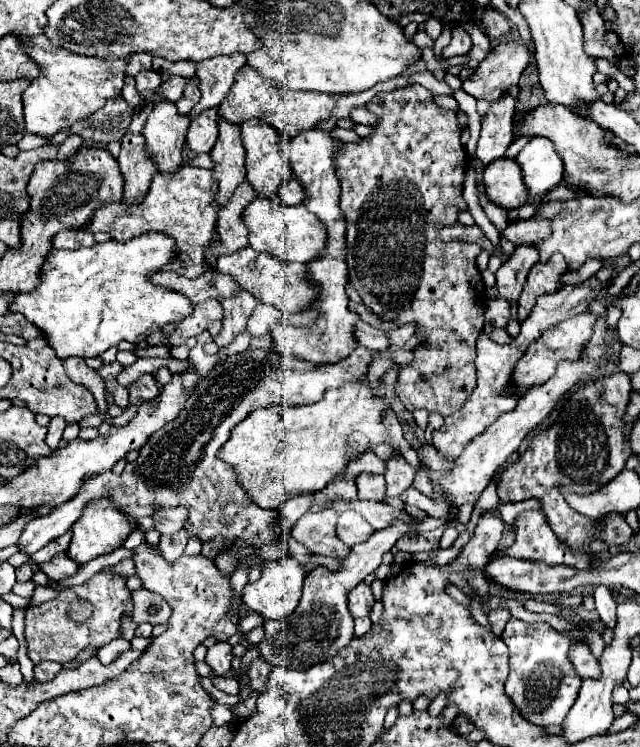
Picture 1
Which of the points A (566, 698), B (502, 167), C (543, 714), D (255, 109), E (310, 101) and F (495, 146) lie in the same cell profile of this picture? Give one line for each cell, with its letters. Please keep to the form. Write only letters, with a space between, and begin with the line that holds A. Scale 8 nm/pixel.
A C
B
D E
F

